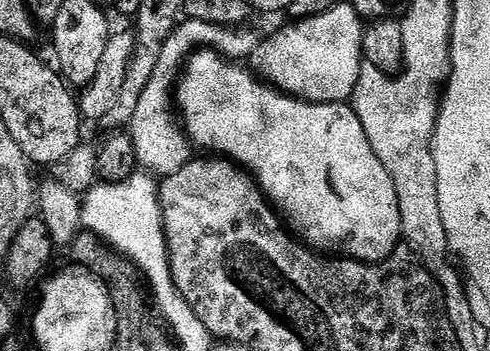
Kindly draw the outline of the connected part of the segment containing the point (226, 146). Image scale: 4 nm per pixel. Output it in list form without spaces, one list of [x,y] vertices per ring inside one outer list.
[[[199,49],[186,60],[185,68],[178,80],[176,88],[176,107],[180,112],[184,130],[193,146],[207,147],[207,152],[217,153],[238,164],[239,167],[251,172],[258,180],[263,191],[266,192],[271,204],[283,216],[290,215],[292,222],[298,226],[297,234],[311,248],[322,253],[329,253],[334,257],[357,259],[360,263],[383,263],[391,255],[399,250],[398,242],[403,242],[404,228],[402,225],[402,197],[398,193],[398,187],[394,184],[393,177],[384,169],[380,157],[376,155],[368,133],[364,131],[364,125],[358,114],[354,112],[349,102],[344,103],[308,103],[305,99],[295,99],[293,95],[287,95],[285,91],[279,91],[277,87],[263,81],[249,66],[241,62],[227,59],[225,55],[214,49]]]

